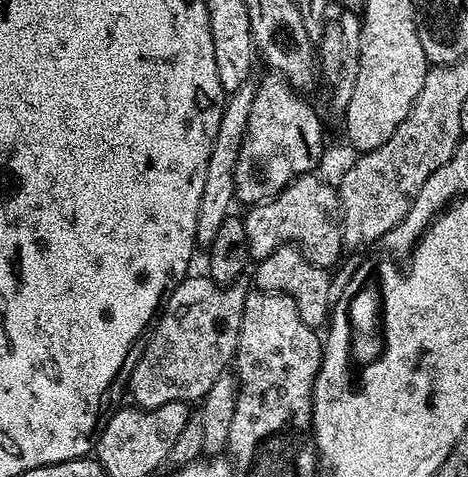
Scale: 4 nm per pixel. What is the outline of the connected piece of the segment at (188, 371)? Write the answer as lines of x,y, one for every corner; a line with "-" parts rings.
187,275
162,306
162,312
154,322
154,328
150,331
144,351
136,367
130,372
128,393
129,396
134,396
133,404
141,410
159,409
164,407
164,403
173,401
201,402
216,379
231,368
238,350
238,336
248,292
247,286
242,286
242,283
217,285
208,275
194,276

